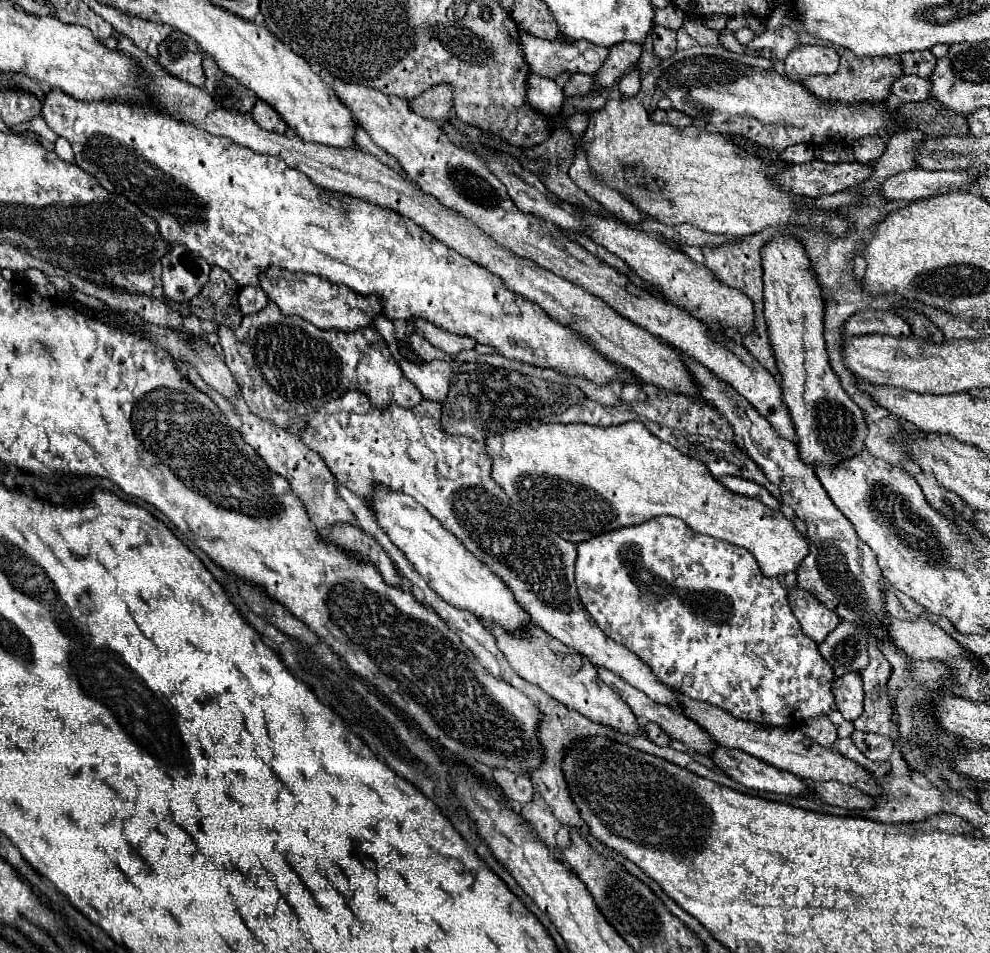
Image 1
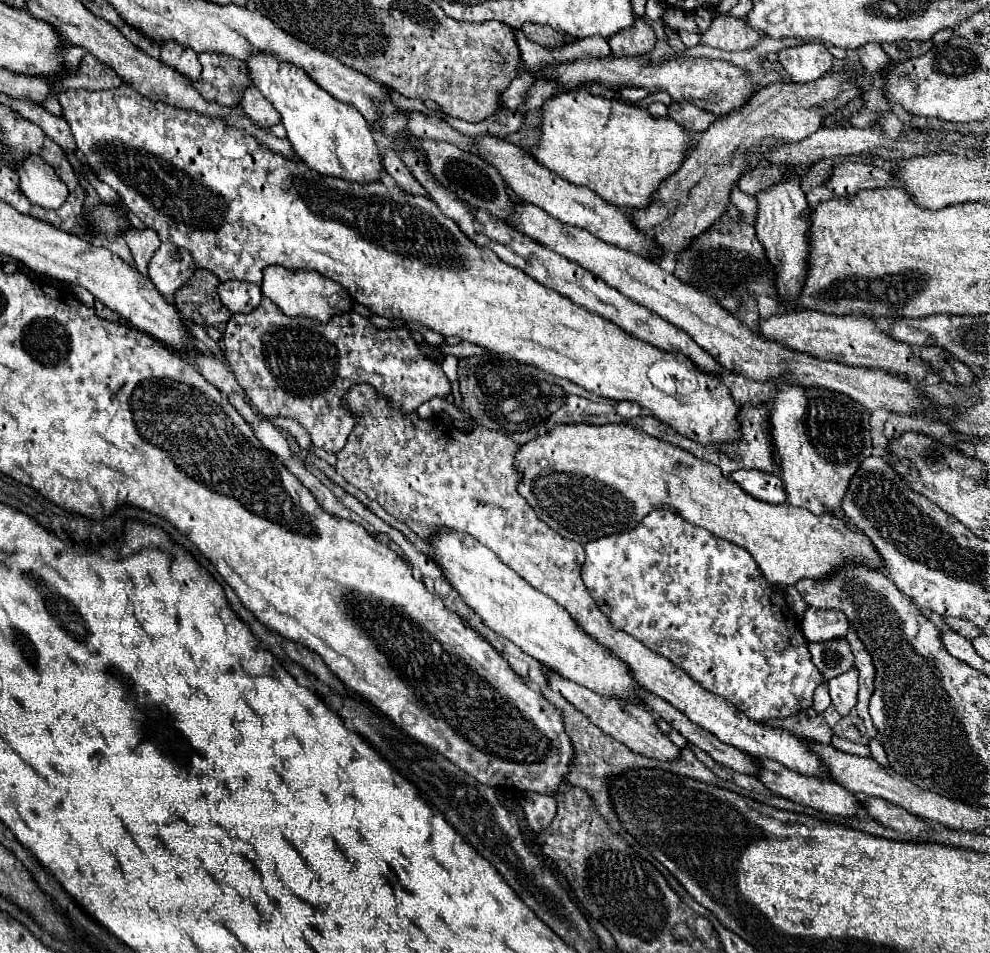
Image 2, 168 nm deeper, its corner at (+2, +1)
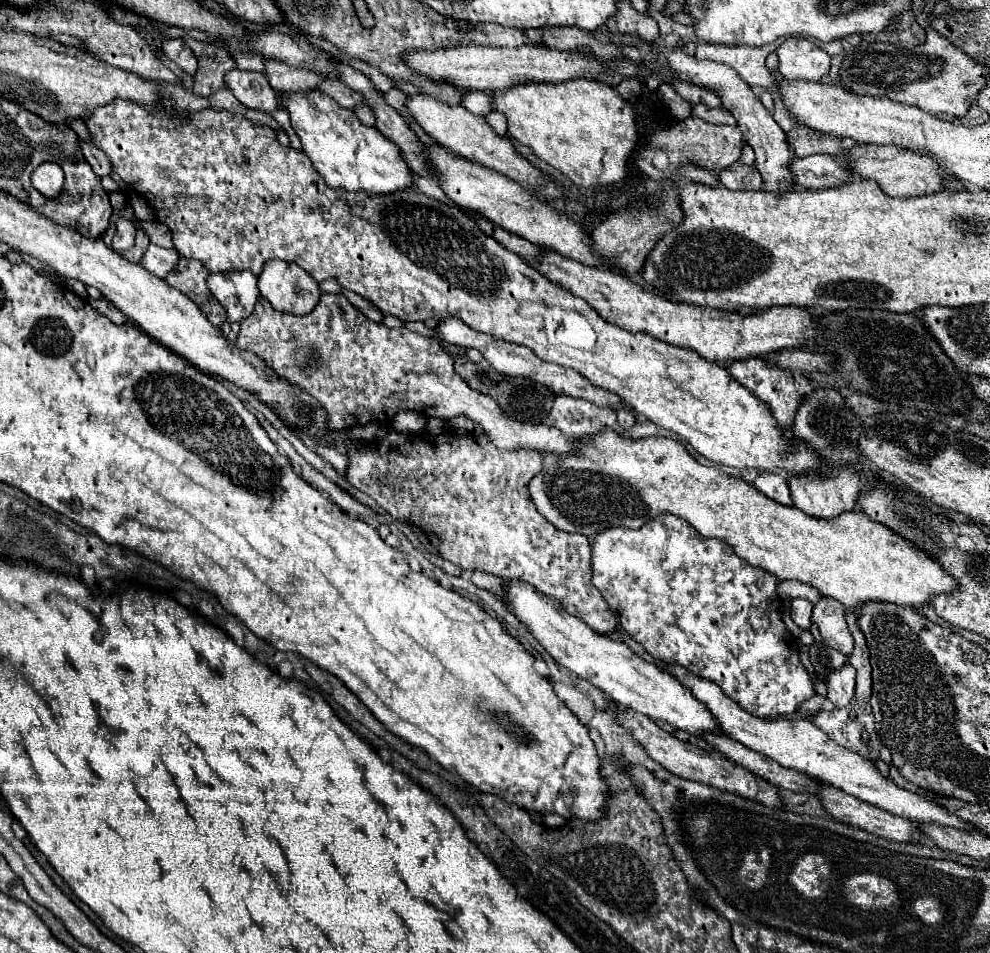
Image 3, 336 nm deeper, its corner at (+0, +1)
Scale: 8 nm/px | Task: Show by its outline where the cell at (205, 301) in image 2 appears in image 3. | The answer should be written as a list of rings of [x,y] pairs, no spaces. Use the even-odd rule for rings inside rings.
[[[179,257],[177,269],[173,269],[169,277],[165,277],[165,283],[169,283],[173,289],[185,293],[191,301],[195,301],[213,325],[221,325],[225,321],[225,309],[209,293],[207,277],[209,271],[201,261]]]

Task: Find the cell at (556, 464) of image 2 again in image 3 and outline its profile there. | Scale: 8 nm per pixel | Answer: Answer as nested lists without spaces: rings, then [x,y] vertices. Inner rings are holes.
[[[603,431],[599,433],[597,437],[591,437],[587,441],[577,441],[575,445],[575,453],[569,455],[569,457],[557,457],[553,453],[549,455],[543,455],[543,473],[533,477],[531,483],[529,483],[529,491],[531,491],[531,497],[533,497],[533,503],[537,507],[537,511],[549,521],[553,523],[557,529],[561,531],[567,531],[567,533],[581,533],[585,537],[595,537],[597,533],[609,529],[609,527],[619,527],[619,525],[625,525],[625,527],[631,527],[631,529],[639,529],[645,525],[645,521],[651,521],[653,517],[661,515],[661,513],[671,513],[671,515],[677,515],[677,517],[683,517],[685,521],[689,521],[703,537],[715,537],[715,539],[723,539],[725,543],[729,543],[737,555],[745,557],[745,561],[753,567],[759,567],[763,569],[765,573],[771,573],[773,577],[777,577],[779,581],[783,579],[797,579],[805,585],[811,585],[815,587],[823,597],[829,597],[829,599],[835,599],[839,601],[841,605],[845,605],[847,609],[857,609],[869,601],[885,601],[885,603],[895,603],[895,605],[901,605],[901,607],[913,607],[913,609],[919,609],[923,605],[929,605],[931,603],[931,597],[935,595],[941,595],[941,593],[951,593],[953,589],[957,589],[957,581],[947,573],[945,575],[945,569],[943,565],[931,557],[929,553],[925,551],[919,551],[915,549],[915,545],[911,545],[911,541],[905,541],[901,535],[893,533],[889,527],[885,525],[877,525],[877,521],[871,521],[863,511],[847,511],[847,513],[841,513],[841,517],[835,517],[835,519],[815,519],[815,517],[809,517],[805,515],[803,511],[799,511],[797,507],[783,507],[781,503],[773,503],[769,497],[765,497],[763,493],[759,493],[753,485],[749,485],[747,481],[743,479],[737,479],[737,477],[731,477],[715,467],[705,467],[701,465],[697,459],[693,459],[689,455],[689,451],[675,439],[669,439],[669,437],[649,437],[649,439],[625,439],[621,435],[617,435],[615,431]]]

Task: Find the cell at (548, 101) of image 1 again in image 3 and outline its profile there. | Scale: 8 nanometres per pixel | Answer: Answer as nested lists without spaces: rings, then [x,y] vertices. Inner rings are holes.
[[[467,91],[461,97],[461,105],[473,115],[487,115],[491,111],[491,95],[485,91]]]

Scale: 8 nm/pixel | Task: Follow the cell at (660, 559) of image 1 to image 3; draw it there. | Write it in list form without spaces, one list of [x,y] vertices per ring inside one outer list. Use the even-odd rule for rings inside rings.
[[[671,513],[665,515],[657,515],[655,519],[647,521],[641,529],[629,529],[629,527],[611,527],[603,533],[599,533],[593,541],[593,585],[599,589],[599,593],[603,595],[603,599],[607,601],[611,613],[617,617],[619,625],[633,637],[633,641],[637,641],[649,655],[653,655],[655,659],[661,659],[665,663],[675,663],[681,665],[685,669],[689,669],[689,673],[703,677],[715,685],[721,687],[721,691],[731,697],[741,709],[749,711],[751,715],[757,717],[769,717],[769,715],[783,715],[783,713],[793,713],[801,701],[809,699],[815,689],[811,683],[811,677],[805,669],[805,665],[799,659],[799,649],[795,645],[793,635],[789,633],[789,629],[785,627],[783,619],[781,619],[781,599],[777,595],[777,579],[773,579],[769,573],[751,567],[745,559],[741,559],[733,547],[729,547],[727,543],[723,543],[721,539],[707,539],[701,537],[685,519],[675,517]]]

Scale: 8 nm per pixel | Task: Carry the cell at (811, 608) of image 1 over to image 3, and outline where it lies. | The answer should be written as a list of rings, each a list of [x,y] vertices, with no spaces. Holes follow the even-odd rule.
[[[821,597],[821,601],[813,605],[809,631],[817,643],[825,643],[831,647],[835,645],[833,649],[851,655],[853,637],[845,623],[845,607],[841,607],[837,601]]]

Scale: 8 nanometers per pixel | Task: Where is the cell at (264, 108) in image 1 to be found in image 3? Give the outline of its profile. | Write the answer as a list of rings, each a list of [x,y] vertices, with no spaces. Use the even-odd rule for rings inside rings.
[[[235,67],[225,75],[225,85],[249,109],[259,109],[259,111],[271,113],[279,105],[275,91],[271,89],[271,85],[263,73],[241,71]]]

